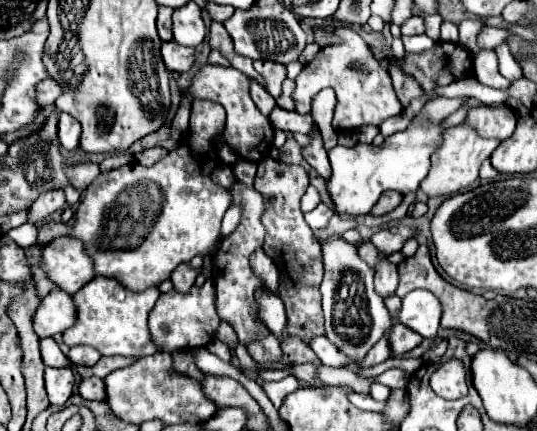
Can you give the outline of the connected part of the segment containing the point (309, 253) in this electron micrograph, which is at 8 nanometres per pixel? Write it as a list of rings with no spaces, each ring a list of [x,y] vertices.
[[[263,159],[257,165],[253,187],[263,195],[265,211],[261,223],[267,231],[263,239],[263,251],[273,259],[279,269],[279,297],[285,303],[287,311],[287,337],[299,337],[303,343],[309,343],[313,337],[323,335],[323,311],[319,301],[319,285],[323,279],[323,261],[319,251],[319,241],[313,237],[313,231],[307,227],[303,213],[299,209],[299,199],[303,197],[309,185],[309,177],[301,165],[289,165],[273,159]]]

